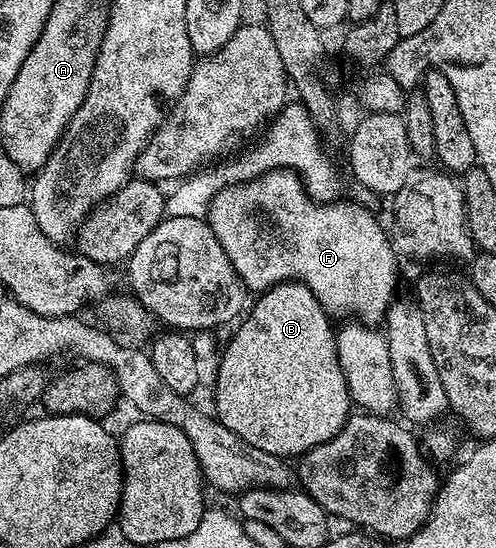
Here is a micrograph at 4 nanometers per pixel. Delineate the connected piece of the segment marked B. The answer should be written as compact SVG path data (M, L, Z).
M295 280L269 288L255 300L254 309L245 313L246 321L221 349L217 361L218 393L214 396L218 403L216 416L244 442L268 450L268 454L301 458L308 450L336 438L352 415L350 391L338 357L336 328L330 325L332 317L322 309L316 294Z

